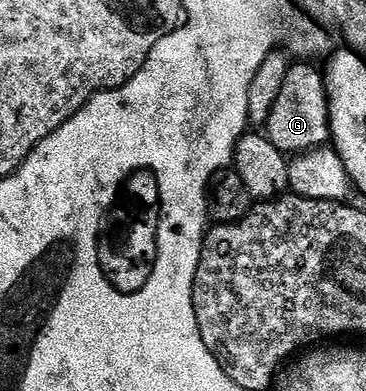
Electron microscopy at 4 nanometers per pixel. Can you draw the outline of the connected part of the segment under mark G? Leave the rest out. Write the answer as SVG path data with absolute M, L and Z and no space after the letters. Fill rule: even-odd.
M298 61L286 68L284 89L280 89L280 97L270 114L270 121L264 128L267 139L276 145L276 149L293 157L304 151L314 151L325 147L331 142L330 117L326 109L326 92L324 90L324 75L306 61Z

